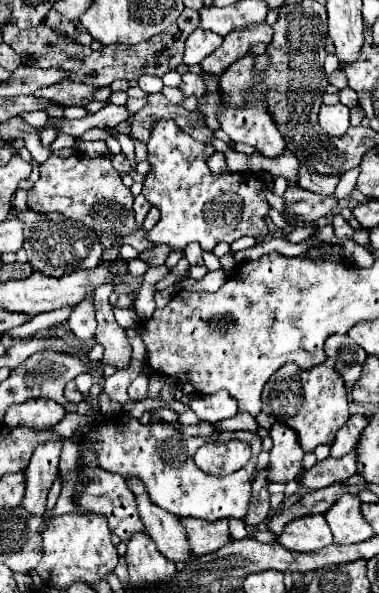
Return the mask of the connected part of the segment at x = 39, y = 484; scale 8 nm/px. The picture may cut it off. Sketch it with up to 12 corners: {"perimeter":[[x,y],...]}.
{"perimeter":[[60,441],[38,445],[26,477],[22,507],[46,513],[58,477]]}

